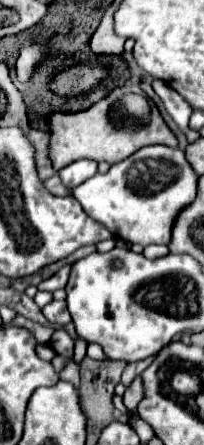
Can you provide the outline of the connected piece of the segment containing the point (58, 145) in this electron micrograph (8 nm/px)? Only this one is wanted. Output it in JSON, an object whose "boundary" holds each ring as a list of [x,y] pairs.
{"boundary":[[[130,86],[130,88],[118,88],[112,94],[108,94],[104,100],[96,102],[94,106],[90,106],[88,110],[82,112],[74,112],[74,114],[50,114],[50,128],[52,128],[52,140],[50,140],[50,158],[54,162],[54,170],[59,172],[70,162],[80,160],[80,158],[90,158],[96,162],[106,160],[108,164],[116,164],[122,162],[124,158],[128,158],[130,154],[134,154],[136,150],[150,146],[150,144],[164,144],[164,146],[178,146],[176,136],[172,134],[172,130],[166,126],[166,122],[162,120],[156,104],[152,102],[152,120],[148,126],[140,128],[140,130],[118,130],[114,128],[114,124],[110,122],[110,110],[112,106],[120,100],[122,94],[126,92],[140,92],[144,94],[140,88]]]}

